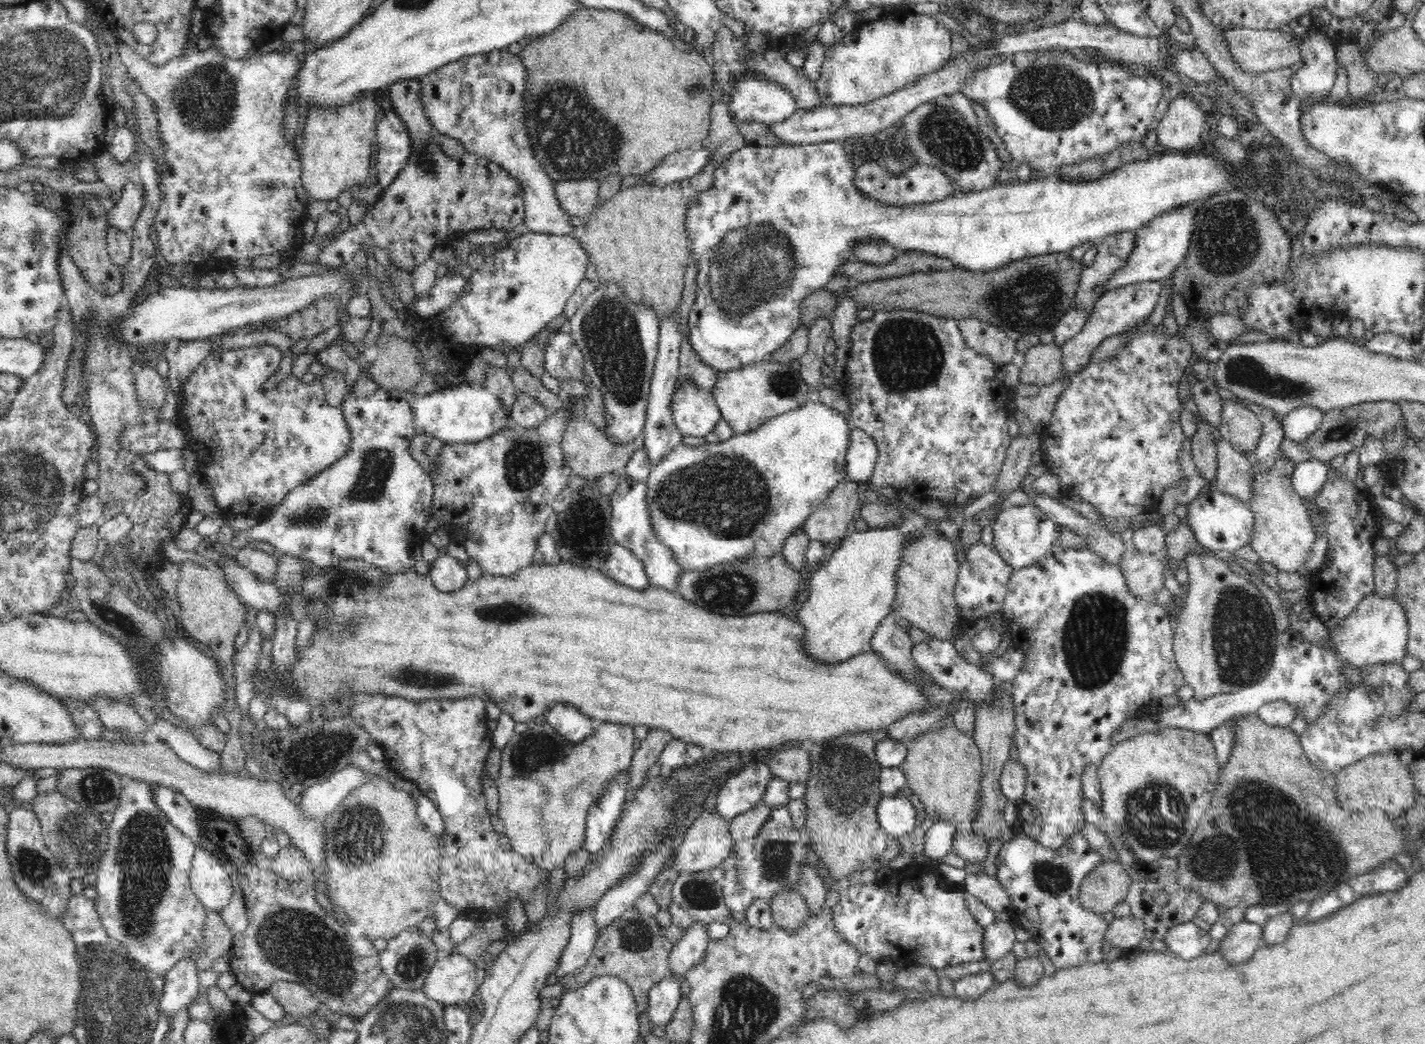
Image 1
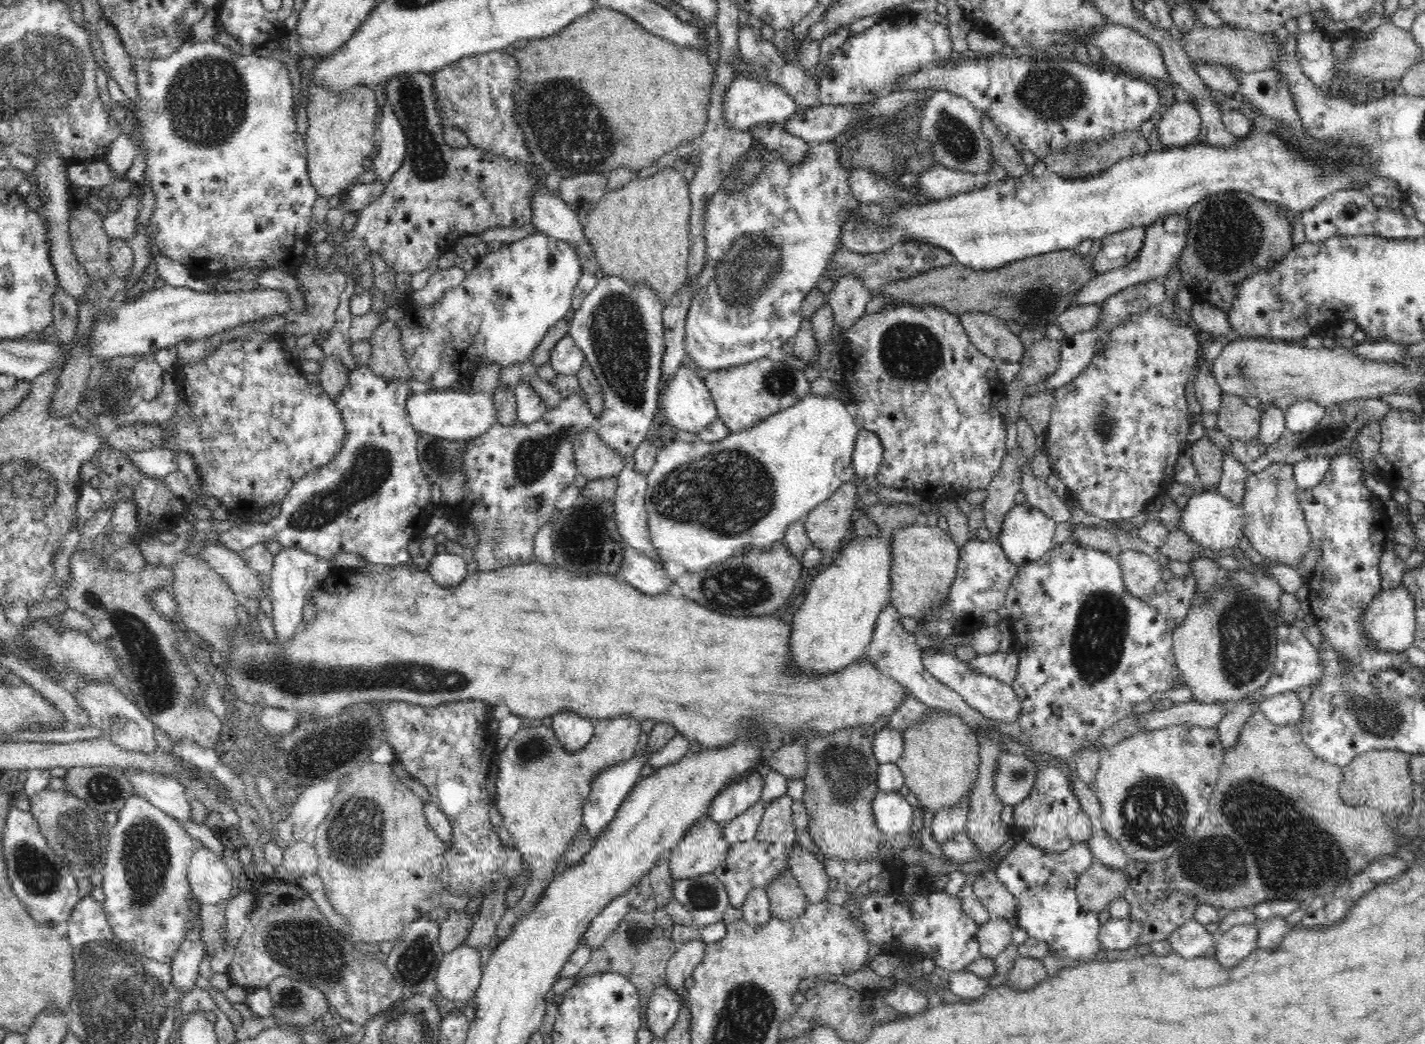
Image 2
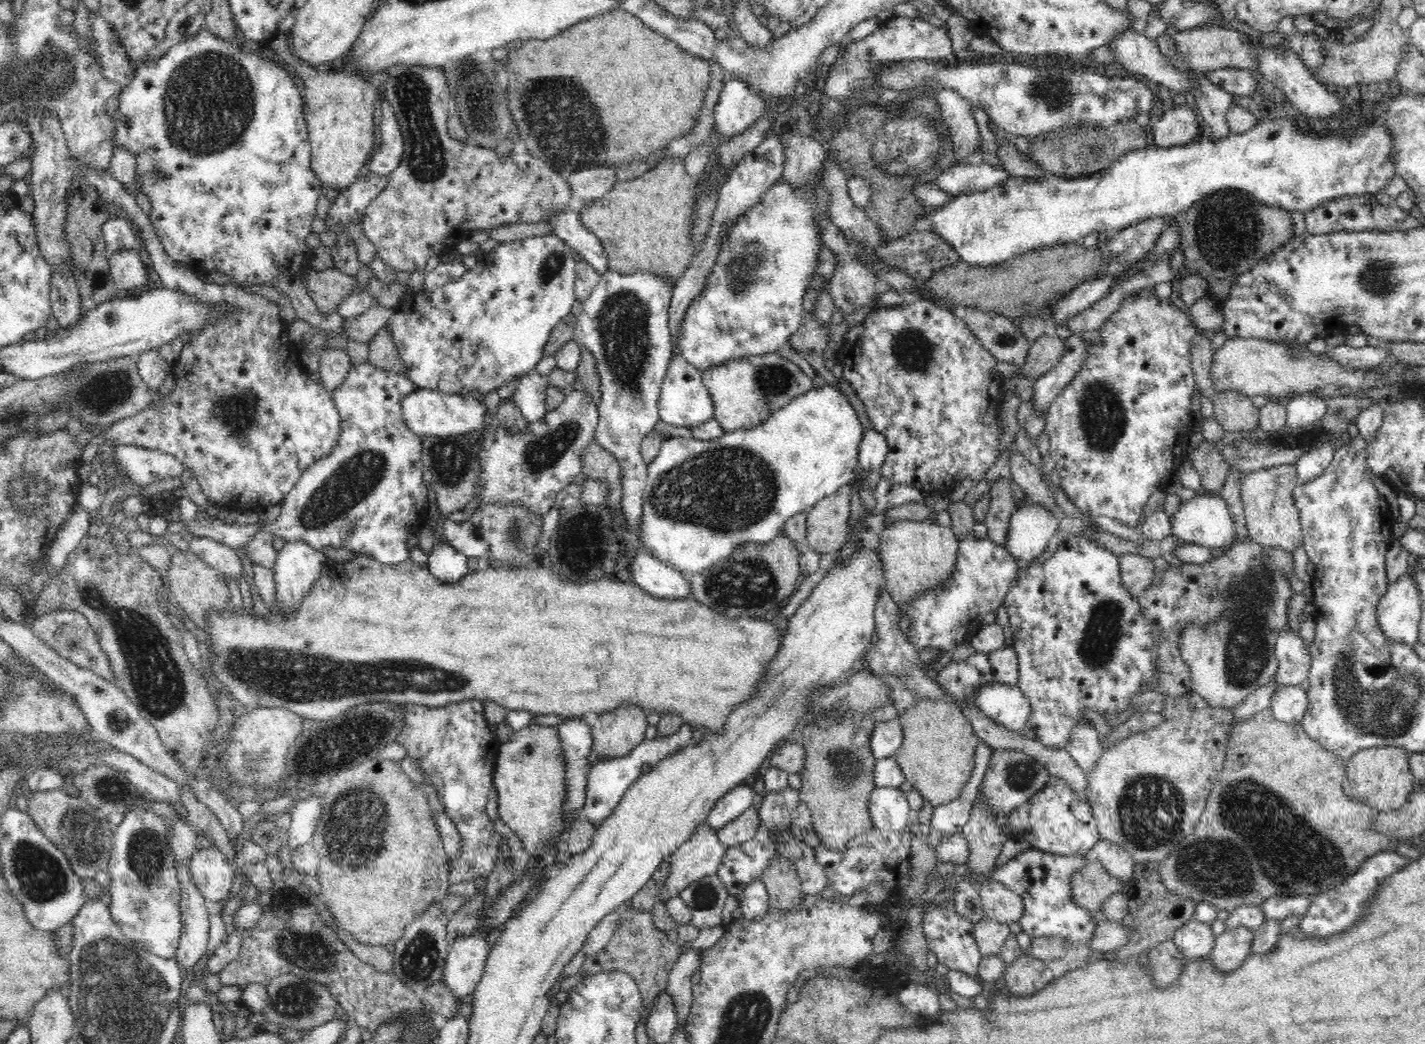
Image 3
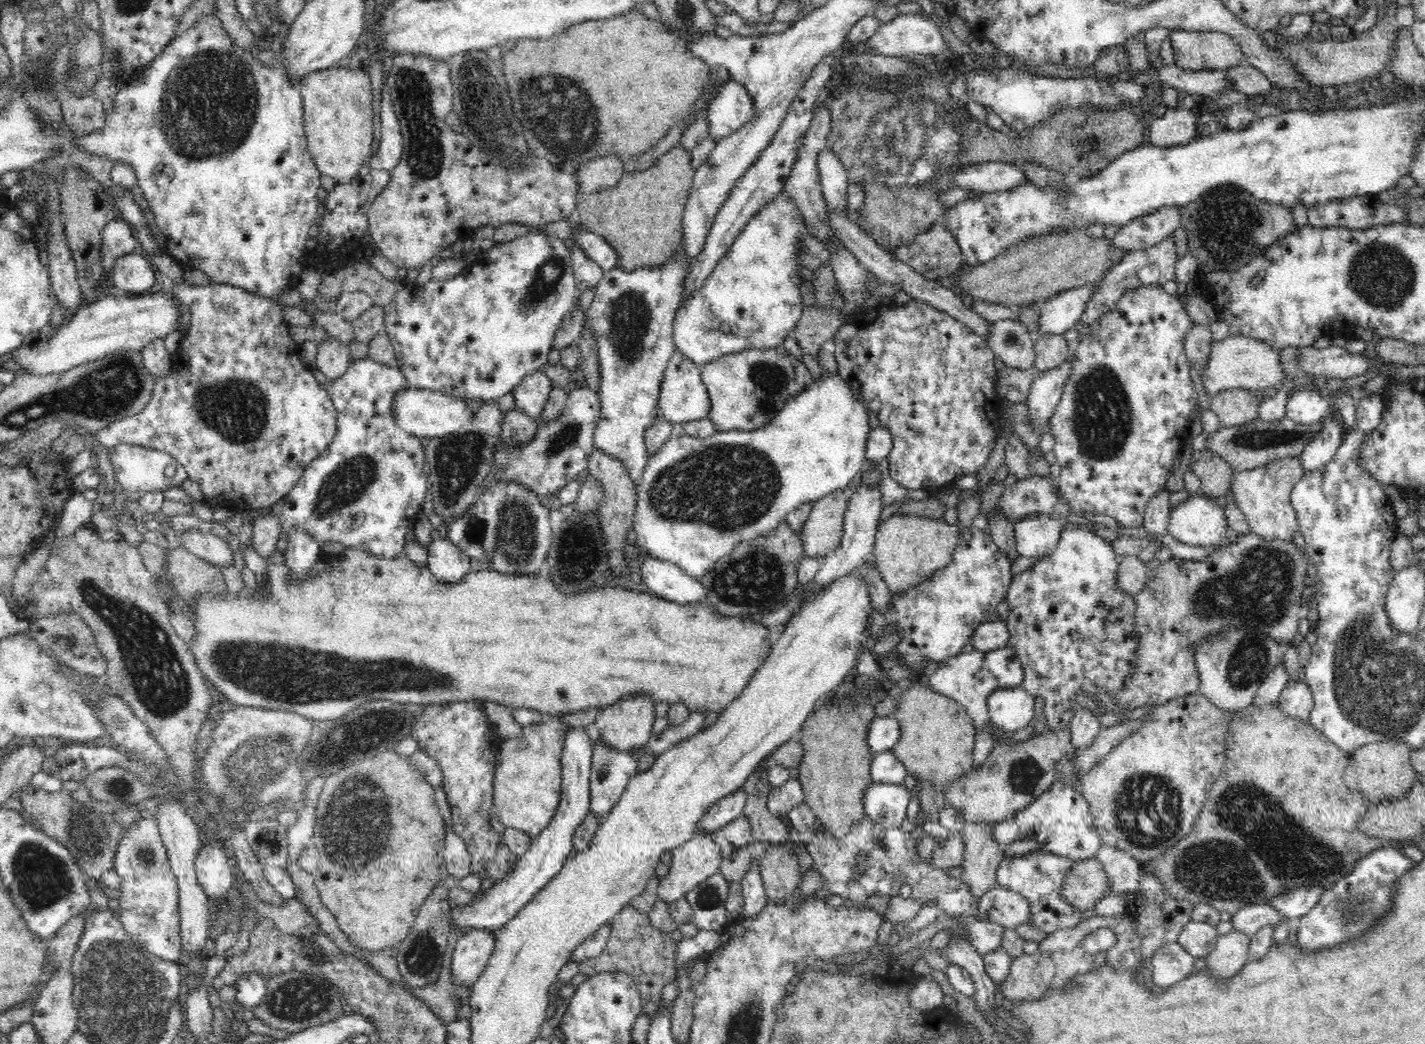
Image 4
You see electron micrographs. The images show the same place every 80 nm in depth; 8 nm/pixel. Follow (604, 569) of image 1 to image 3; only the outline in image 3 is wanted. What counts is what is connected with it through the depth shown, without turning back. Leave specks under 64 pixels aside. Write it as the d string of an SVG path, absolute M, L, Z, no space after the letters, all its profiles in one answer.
M643 548L636 551L629 567L635 584L656 598L686 599L691 596L684 572L658 560Z

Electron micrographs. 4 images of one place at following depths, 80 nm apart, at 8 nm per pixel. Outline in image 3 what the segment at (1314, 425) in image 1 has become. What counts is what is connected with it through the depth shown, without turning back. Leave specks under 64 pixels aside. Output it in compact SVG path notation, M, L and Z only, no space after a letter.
M1310 392L1292 397L1285 402L1287 424L1295 429L1314 426L1327 413L1326 400Z

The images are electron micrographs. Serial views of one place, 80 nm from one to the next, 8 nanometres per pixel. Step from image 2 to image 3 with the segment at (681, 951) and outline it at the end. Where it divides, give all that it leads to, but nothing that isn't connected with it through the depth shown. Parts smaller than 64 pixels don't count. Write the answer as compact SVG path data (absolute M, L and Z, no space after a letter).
M686 949L682 951L671 966L668 975L667 992L672 995L674 1005L676 1005L676 1016L678 1017L678 1027L687 1024L687 1016L693 1001L693 984L690 981L692 974L699 969L701 965L701 953L698 949Z

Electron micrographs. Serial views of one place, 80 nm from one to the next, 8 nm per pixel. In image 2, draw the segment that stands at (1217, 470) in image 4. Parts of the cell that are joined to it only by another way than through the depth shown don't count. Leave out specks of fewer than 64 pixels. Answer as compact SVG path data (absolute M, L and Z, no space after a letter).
M1204 434L1192 443L1192 460L1199 474L1199 481L1206 490L1216 490L1222 476L1222 451Z

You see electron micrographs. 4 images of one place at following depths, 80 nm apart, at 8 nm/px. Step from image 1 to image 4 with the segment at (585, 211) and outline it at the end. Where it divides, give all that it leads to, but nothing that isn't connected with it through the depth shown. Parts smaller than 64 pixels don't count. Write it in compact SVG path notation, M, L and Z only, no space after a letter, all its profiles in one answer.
M598 156L584 162L575 173L578 192L582 195L598 193L599 190L613 188L626 172L622 156Z

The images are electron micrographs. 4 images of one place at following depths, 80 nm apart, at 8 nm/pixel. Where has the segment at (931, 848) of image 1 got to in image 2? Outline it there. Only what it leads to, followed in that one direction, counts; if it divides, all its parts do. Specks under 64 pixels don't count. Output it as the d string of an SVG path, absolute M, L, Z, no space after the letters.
M962 802L952 808L944 808L934 814L931 834L940 849L952 836L965 828L969 813L969 803Z

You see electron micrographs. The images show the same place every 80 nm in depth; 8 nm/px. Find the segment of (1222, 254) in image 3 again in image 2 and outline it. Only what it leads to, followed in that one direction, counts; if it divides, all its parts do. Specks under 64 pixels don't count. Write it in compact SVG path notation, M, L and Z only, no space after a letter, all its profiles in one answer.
M1227 191L1204 198L1187 214L1190 232L1178 262L1181 284L1191 288L1195 302L1214 305L1226 313L1233 308L1240 282L1260 270L1272 270L1293 248L1291 215L1249 193Z

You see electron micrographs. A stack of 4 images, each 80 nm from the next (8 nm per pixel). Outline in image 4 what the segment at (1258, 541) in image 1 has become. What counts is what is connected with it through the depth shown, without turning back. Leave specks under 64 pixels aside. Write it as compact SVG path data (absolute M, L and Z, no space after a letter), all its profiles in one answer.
M1286 456L1284 460L1274 460L1274 462L1268 462L1266 466L1258 466L1252 470L1244 470L1244 472L1234 472L1230 491L1232 491L1232 497L1234 497L1236 505L1246 515L1250 527L1249 532L1268 540L1283 540L1284 542L1294 540L1299 524L1296 509L1291 503L1291 492L1296 483L1304 476L1304 470L1299 458L1300 456Z

